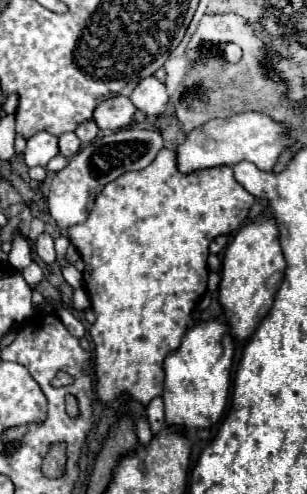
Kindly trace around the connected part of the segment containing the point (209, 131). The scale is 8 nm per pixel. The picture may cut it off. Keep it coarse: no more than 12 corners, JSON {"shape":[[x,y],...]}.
{"shape":[[243,112],[209,120],[177,146],[191,174],[253,162],[273,170],[283,124]]}

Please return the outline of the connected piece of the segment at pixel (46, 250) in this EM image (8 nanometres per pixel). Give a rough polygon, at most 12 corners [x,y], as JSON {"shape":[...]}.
{"shape":[[47,232],[37,238],[35,250],[43,262],[55,262],[53,238]]}

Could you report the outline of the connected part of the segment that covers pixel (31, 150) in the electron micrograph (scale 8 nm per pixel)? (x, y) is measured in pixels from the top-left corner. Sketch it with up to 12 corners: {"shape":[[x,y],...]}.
{"shape":[[37,132],[27,140],[27,166],[47,166],[59,154],[57,136]]}

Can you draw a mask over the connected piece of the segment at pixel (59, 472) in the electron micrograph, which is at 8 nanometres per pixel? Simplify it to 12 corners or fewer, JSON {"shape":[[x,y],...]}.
{"shape":[[66,444],[53,445],[43,460],[47,478],[63,475]]}

